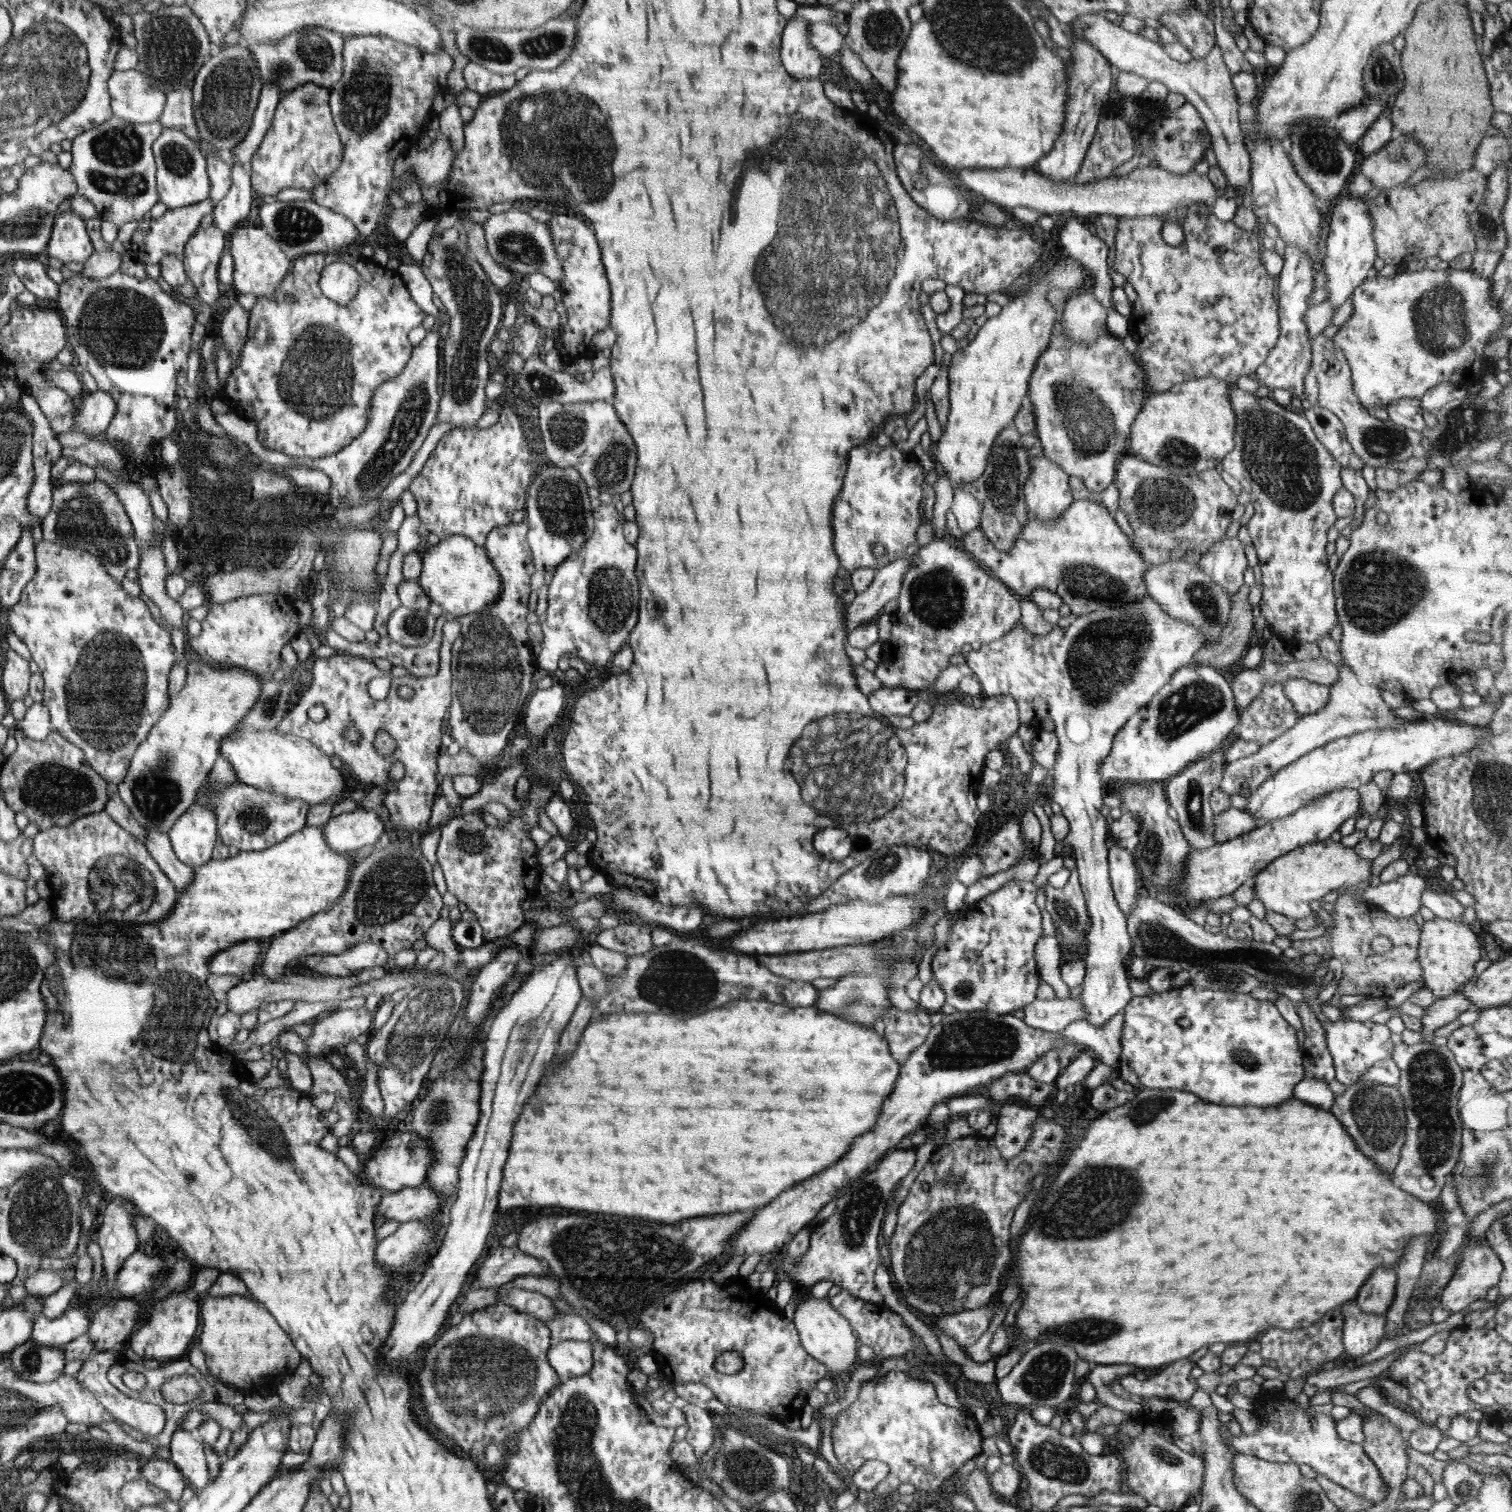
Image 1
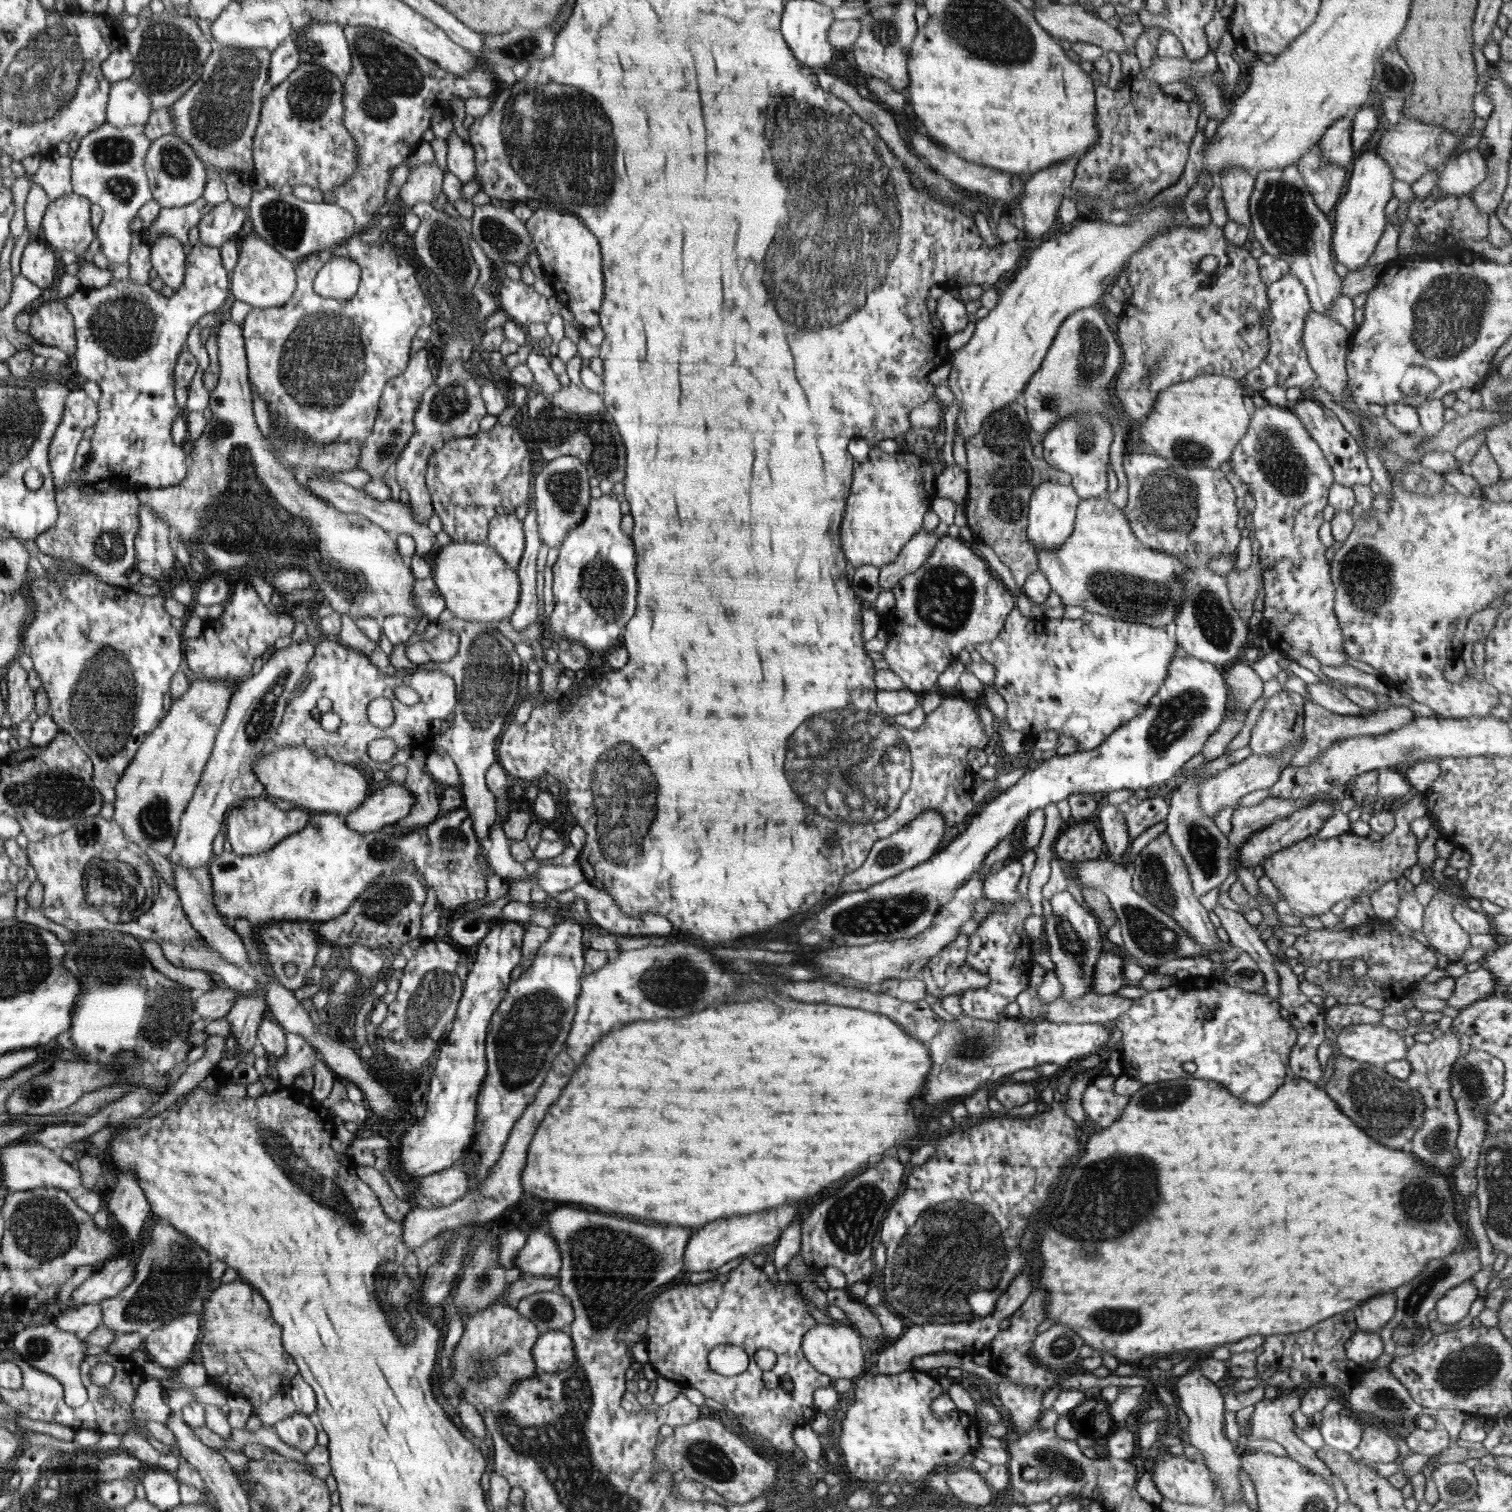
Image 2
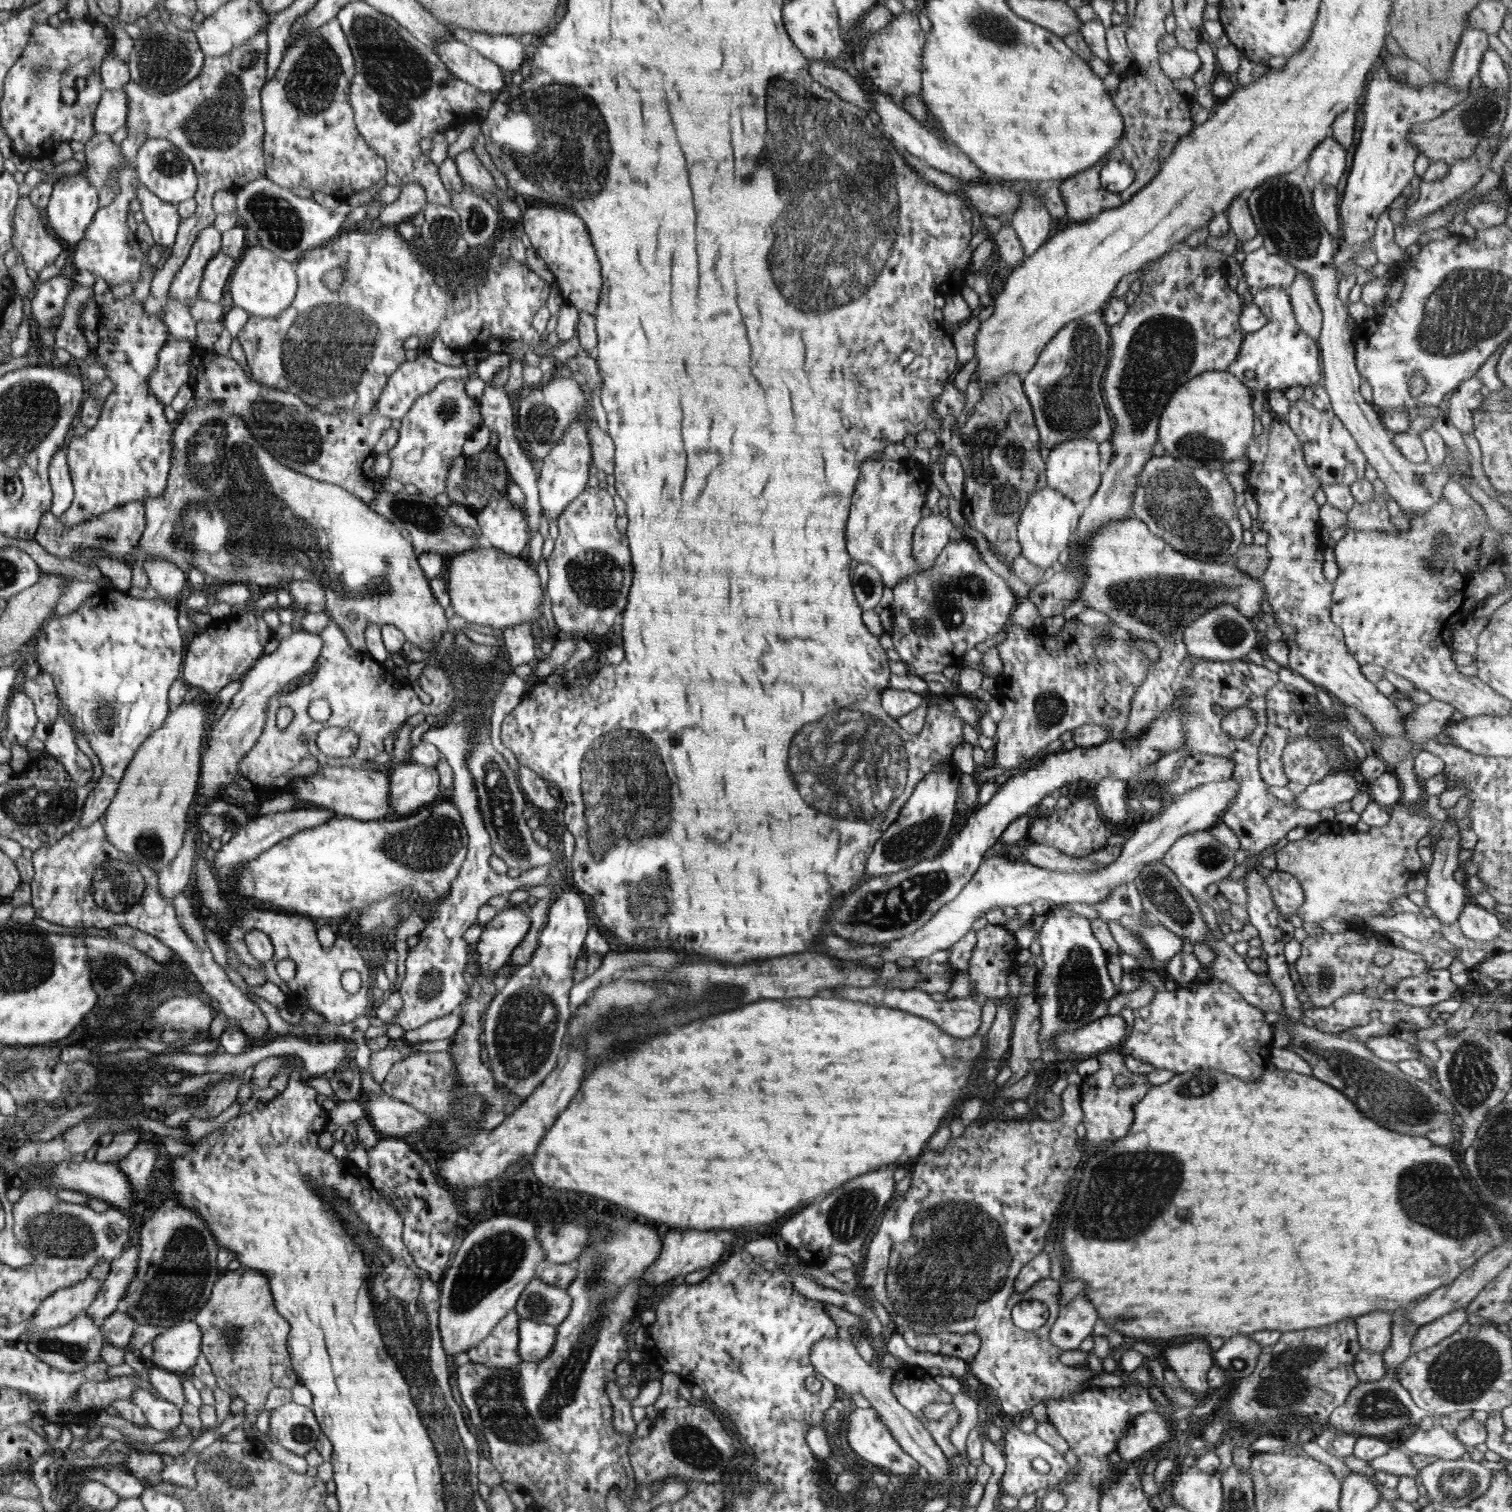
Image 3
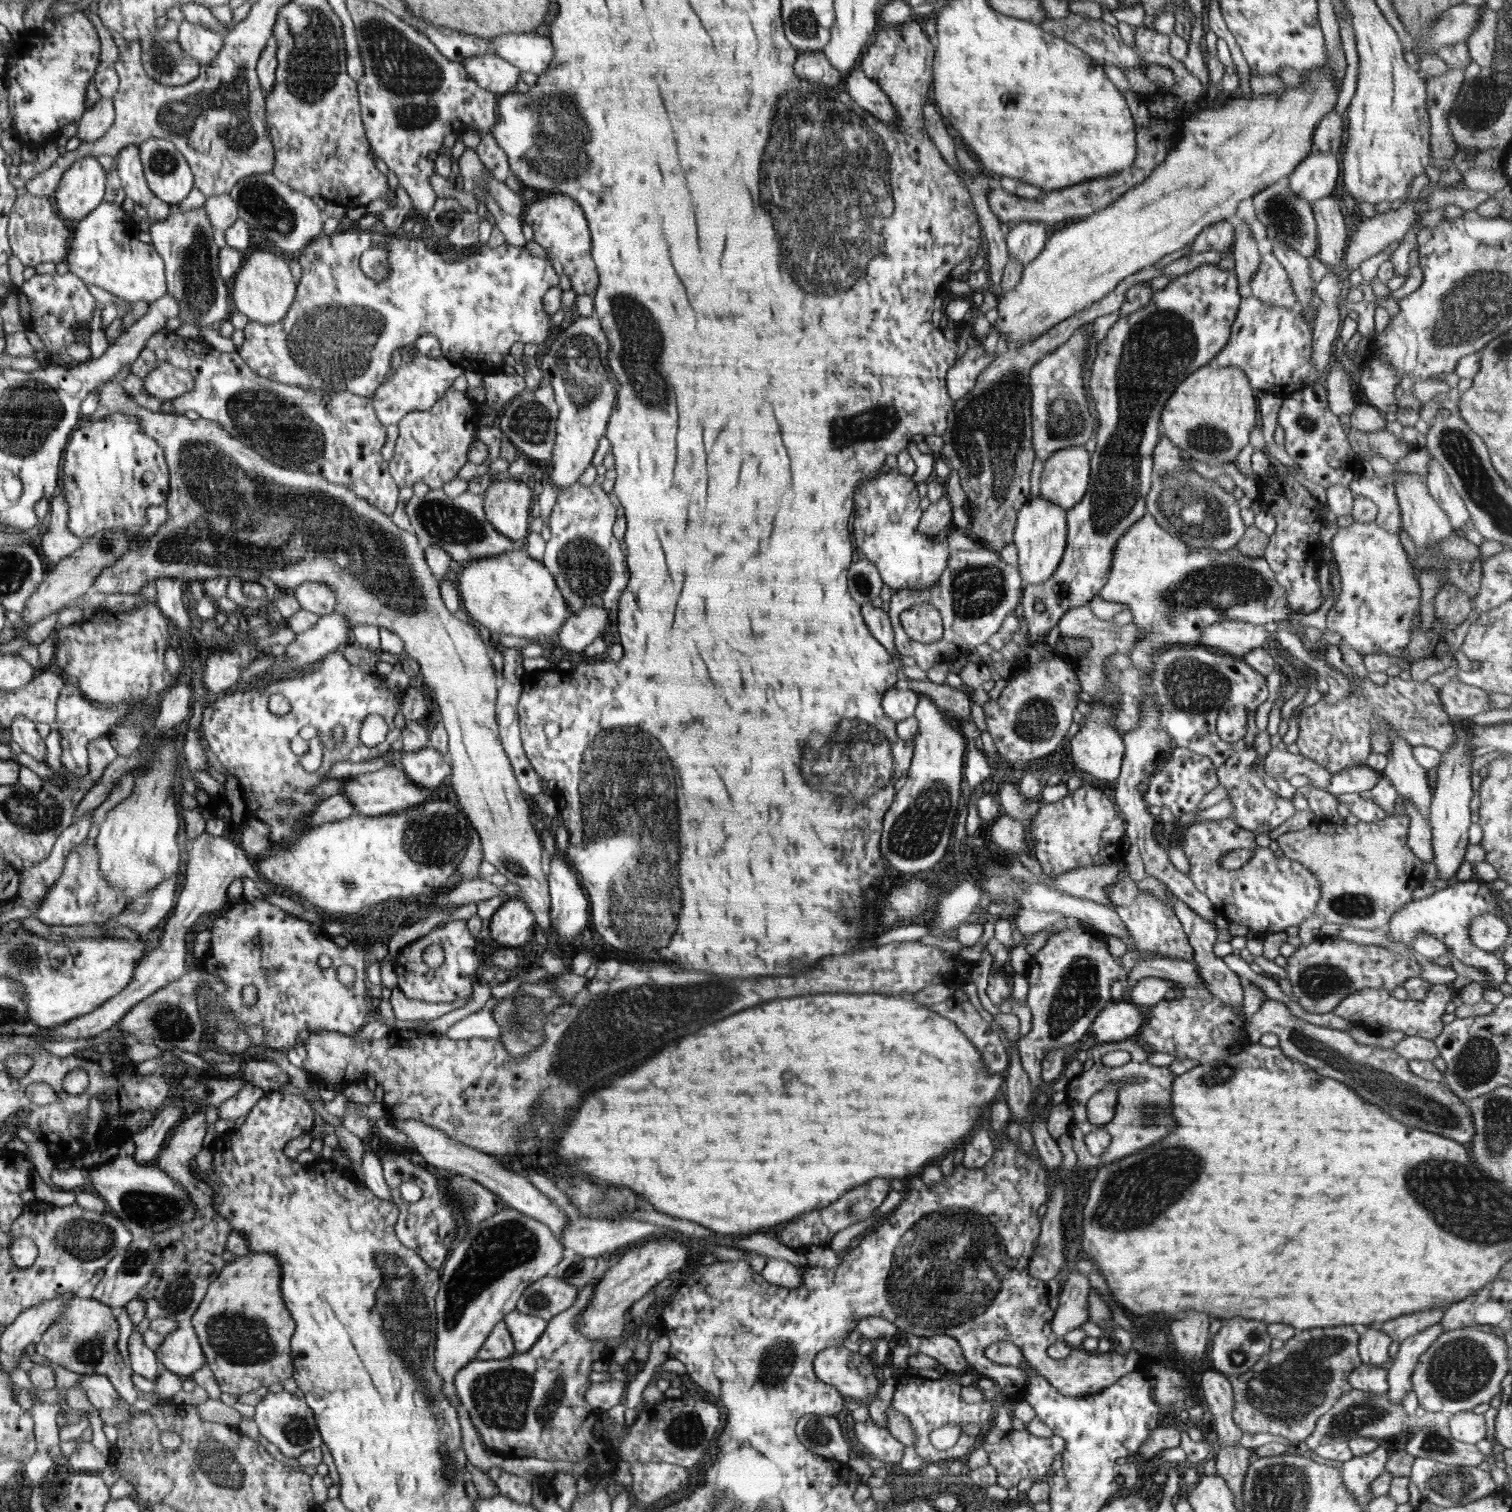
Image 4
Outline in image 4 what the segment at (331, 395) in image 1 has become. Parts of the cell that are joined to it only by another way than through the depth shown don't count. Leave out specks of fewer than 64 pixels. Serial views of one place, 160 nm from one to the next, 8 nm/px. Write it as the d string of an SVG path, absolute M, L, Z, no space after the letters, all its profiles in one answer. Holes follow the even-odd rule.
M381 229L370 230L365 233L332 233L329 235L320 234L316 240L298 253L295 260L302 267L302 278L299 283L299 292L295 303L292 303L291 311L284 316L279 323L272 325L260 324L256 321L249 321L244 328L244 342L238 347L237 352L247 364L260 376L268 377L273 381L280 381L286 385L295 385L298 388L310 390L310 392L352 392L357 396L364 396L373 399L380 386L388 382L388 376L392 376L392 364L396 364L396 352L400 348L411 348L416 344L416 339L420 336L436 336L440 341L440 349L446 360L459 365L464 370L474 370L482 374L496 373L496 368L500 368L504 356L508 356L510 348L514 342L536 343L546 340L548 330L550 330L550 316L544 312L543 296L548 292L548 288L557 286L561 278L558 274L554 276L554 267L546 259L532 256L528 249L522 246L512 244L502 244L498 248L490 248L487 245L481 245L480 252L462 257L458 262L452 260L443 260L440 252L433 252L432 244L423 237L413 238L411 235L389 236ZM379 245L388 250L388 276L382 282L375 282L372 278L367 278L360 269L360 257L364 250L378 248Z

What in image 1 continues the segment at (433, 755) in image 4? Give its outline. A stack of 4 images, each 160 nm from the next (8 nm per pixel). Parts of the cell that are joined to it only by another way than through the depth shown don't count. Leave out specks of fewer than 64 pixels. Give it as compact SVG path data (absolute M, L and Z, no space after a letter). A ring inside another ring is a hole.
M357 808L330 817L325 824L324 836L333 849L347 853L375 844L383 832L384 821L378 816L376 809Z

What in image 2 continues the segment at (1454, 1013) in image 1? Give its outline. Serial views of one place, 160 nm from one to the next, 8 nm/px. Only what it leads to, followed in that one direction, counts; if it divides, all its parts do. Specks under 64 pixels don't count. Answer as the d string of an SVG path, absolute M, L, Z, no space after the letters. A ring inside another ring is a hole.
M1479 967L1473 972L1467 972L1455 978L1452 996L1447 1000L1447 1006L1462 1010L1477 1000L1495 995L1497 978L1486 968Z

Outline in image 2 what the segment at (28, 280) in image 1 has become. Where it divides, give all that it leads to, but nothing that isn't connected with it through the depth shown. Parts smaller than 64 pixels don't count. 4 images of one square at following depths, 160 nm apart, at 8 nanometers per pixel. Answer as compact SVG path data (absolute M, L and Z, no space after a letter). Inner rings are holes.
M32 241L22 254L21 274L41 291L48 290L48 286L54 282L56 262L58 260L56 260L54 249Z

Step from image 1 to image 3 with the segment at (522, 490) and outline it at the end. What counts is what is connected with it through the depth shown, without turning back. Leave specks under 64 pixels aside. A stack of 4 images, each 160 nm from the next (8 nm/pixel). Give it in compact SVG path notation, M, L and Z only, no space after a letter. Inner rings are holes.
M488 445L478 454L461 454L453 460L452 468L447 476L445 493L452 502L462 504L477 516L492 499L507 497L510 480L512 480L511 473L507 468L506 461L498 451L498 445Z

